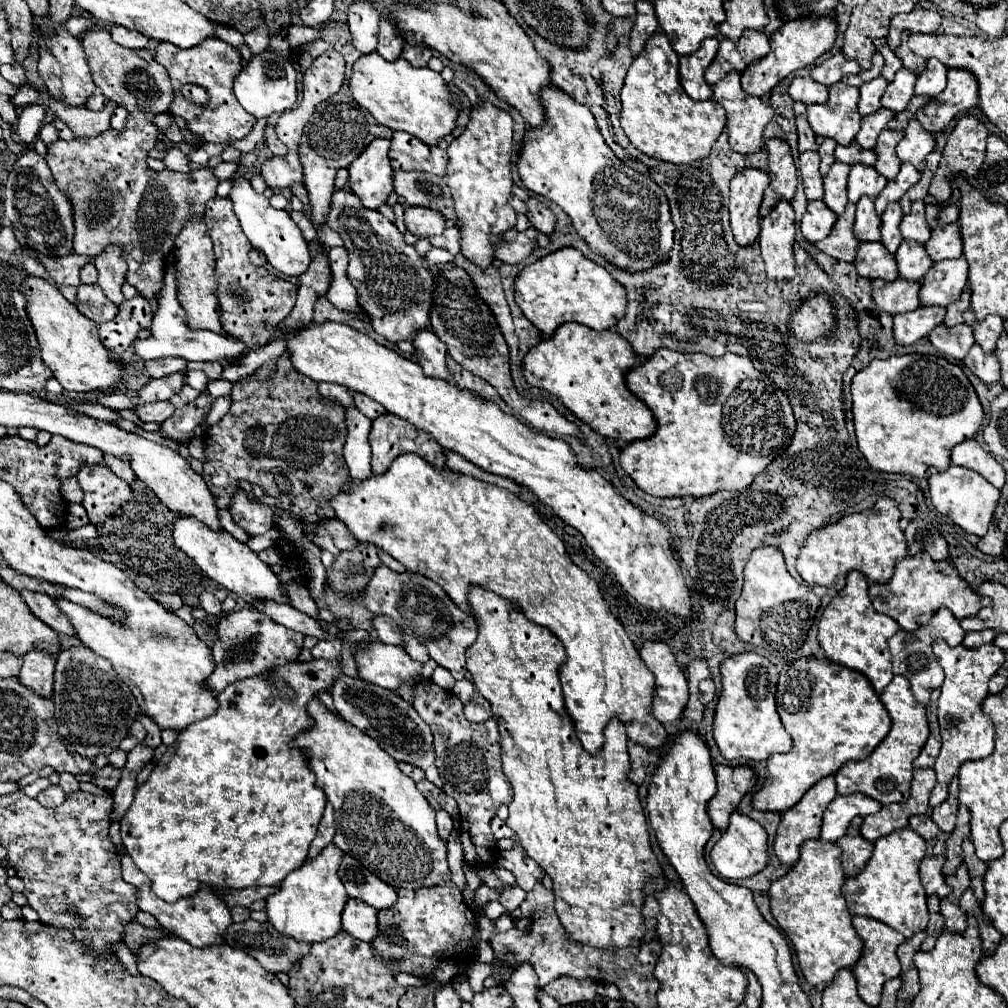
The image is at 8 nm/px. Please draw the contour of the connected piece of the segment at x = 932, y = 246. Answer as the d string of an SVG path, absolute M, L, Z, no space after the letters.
M947 224L947 226L935 228L931 232L929 242L925 244L925 250L933 262L963 256L963 242L961 242L961 234L959 234L959 224Z

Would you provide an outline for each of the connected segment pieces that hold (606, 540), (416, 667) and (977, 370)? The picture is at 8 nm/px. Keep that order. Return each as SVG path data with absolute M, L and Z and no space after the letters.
M325 322L323 326L313 326L309 324L295 342L291 342L291 362L295 370L301 374L307 374L315 382L331 382L331 384L341 384L349 388L351 392L361 392L375 402L383 404L387 412L397 414L399 418L407 420L415 428L429 432L445 450L453 450L461 454L465 460L473 462L475 466L499 474L505 478L515 480L517 484L529 488L543 504L551 506L553 512L569 526L579 530L587 542L587 546L595 552L595 556L615 574L617 582L623 586L623 590L633 596L641 606L651 608L651 610L663 610L669 612L681 620L691 620L693 618L693 602L691 602L691 592L685 584L679 558L671 550L673 546L673 534L671 530L657 520L655 516L645 514L639 510L635 504L631 504L627 498L617 494L613 486L597 472L597 470L587 470L577 462L575 452L571 446L559 438L551 438L543 432L537 432L517 420L515 416L509 416L501 412L501 408L491 402L481 398L479 394L471 390L463 390L451 382L439 380L439 378L429 378L423 374L421 366L413 360L407 360L399 356L395 350L375 342L367 334L347 326L347 324L337 324L337 322Z
M375 642L367 654L359 654L359 676L387 690L397 690L403 682L423 680L423 662L409 658L401 646Z
M977 344L969 350L969 354L963 362L981 382L985 382L985 384L999 382L999 362L997 362L995 354L983 352Z

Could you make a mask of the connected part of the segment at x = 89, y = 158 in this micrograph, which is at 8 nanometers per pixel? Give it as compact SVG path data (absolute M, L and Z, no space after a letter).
M131 112L127 116L125 130L101 132L91 138L73 138L73 140L55 140L47 146L47 164L55 176L55 182L63 194L67 194L73 220L75 220L75 236L73 236L73 250L83 256L99 256L109 246L119 246L121 256L127 262L127 282L139 290L141 296L149 298L153 304L157 302L155 296L163 288L163 274L167 256L175 248L175 238L179 230L185 228L187 222L201 222L205 216L205 206L209 200L217 196L217 178L213 176L211 168L197 168L189 174L173 172L173 170L151 170L147 166L149 152L161 142L159 136L163 134L157 124L153 122L155 114Z

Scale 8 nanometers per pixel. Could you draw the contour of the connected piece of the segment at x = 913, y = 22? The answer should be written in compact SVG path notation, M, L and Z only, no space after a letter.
M913 10L909 14L895 16L891 20L887 44L889 44L891 50L897 50L903 30L909 30L909 32L935 32L939 28L939 24L941 24L941 14L933 12L933 10Z

